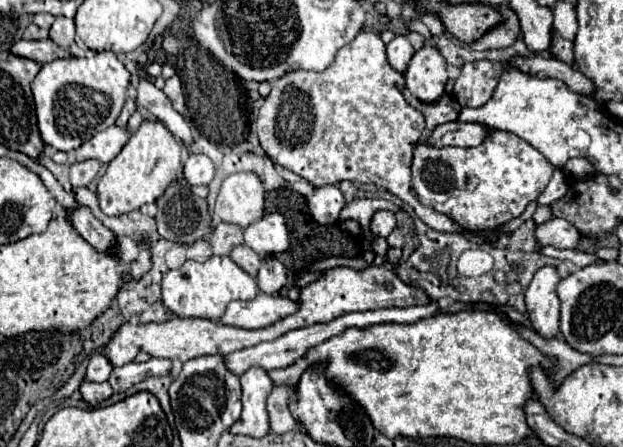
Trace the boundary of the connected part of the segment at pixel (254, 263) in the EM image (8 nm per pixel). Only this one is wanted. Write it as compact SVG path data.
M235 246L233 252L231 252L231 258L237 266L241 266L245 272L249 272L249 276L257 276L257 270L259 270L259 264L261 264L261 258L249 248L249 246Z

